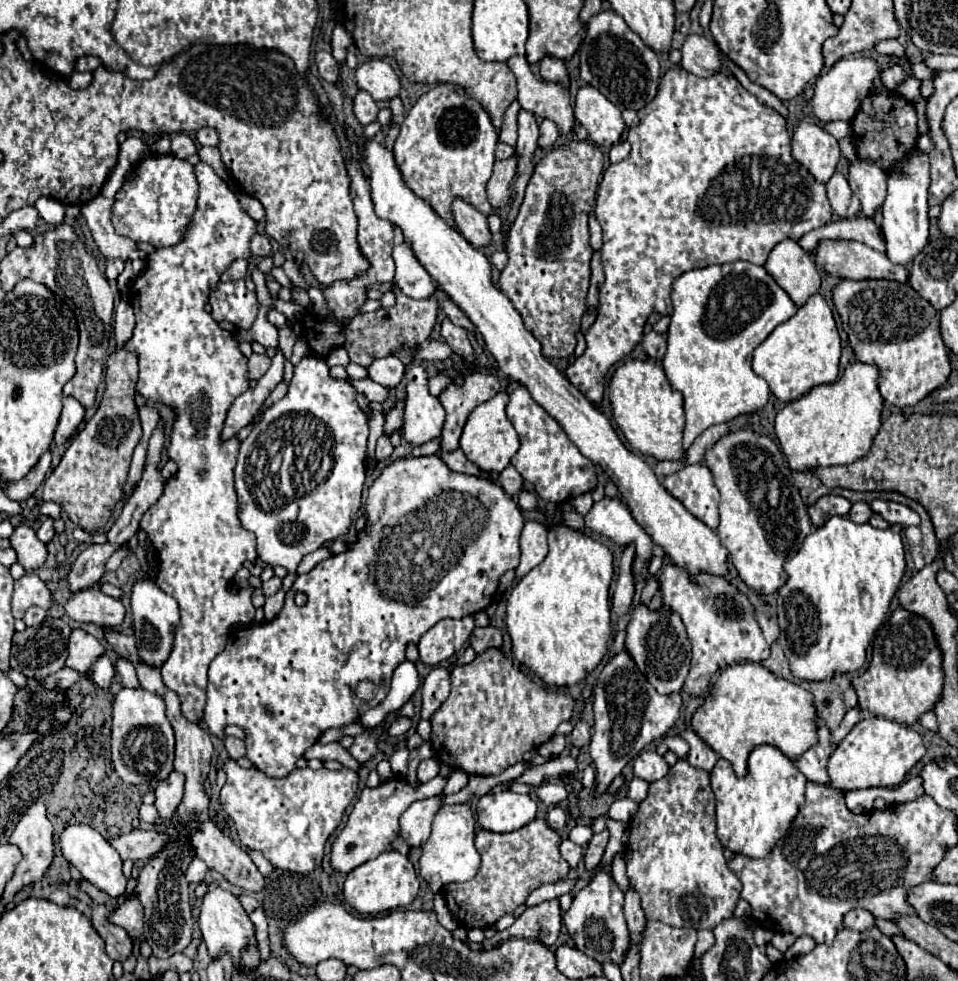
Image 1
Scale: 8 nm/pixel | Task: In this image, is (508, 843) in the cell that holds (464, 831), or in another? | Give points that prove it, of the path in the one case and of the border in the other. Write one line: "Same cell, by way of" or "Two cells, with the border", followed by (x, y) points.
Two cells, with the border (441, 891), (444, 886), (452, 882), (462, 883), (470, 881), (478, 873), (481, 858), (474, 844), (477, 830)

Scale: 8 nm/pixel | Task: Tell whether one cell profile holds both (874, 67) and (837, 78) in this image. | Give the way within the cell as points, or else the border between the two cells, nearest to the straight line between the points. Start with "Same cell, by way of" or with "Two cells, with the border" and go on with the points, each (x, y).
Same cell, by way of (837, 77)

